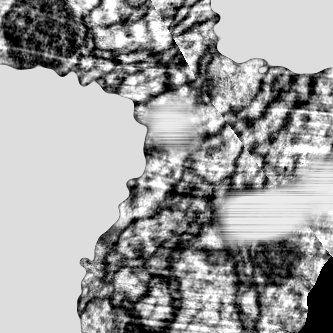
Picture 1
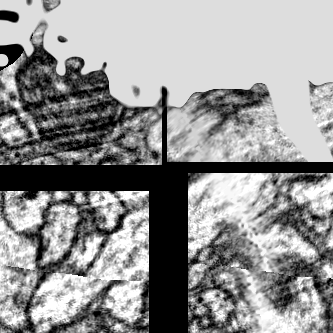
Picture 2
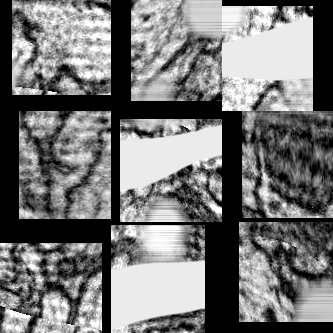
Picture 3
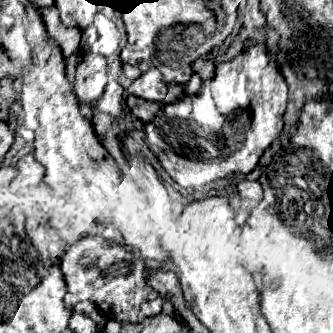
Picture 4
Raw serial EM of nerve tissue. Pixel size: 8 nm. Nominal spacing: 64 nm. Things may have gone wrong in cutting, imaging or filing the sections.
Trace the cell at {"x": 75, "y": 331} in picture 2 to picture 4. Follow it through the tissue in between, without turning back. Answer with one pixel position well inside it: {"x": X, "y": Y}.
{"x": 88, "y": 37}

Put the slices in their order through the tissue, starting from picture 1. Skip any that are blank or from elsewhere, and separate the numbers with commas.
1, 3, 2, 4

